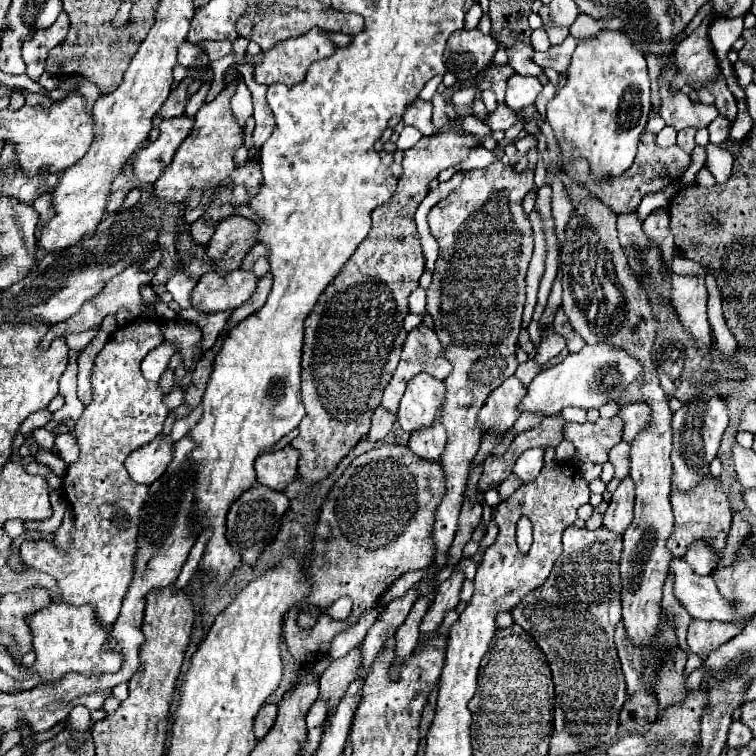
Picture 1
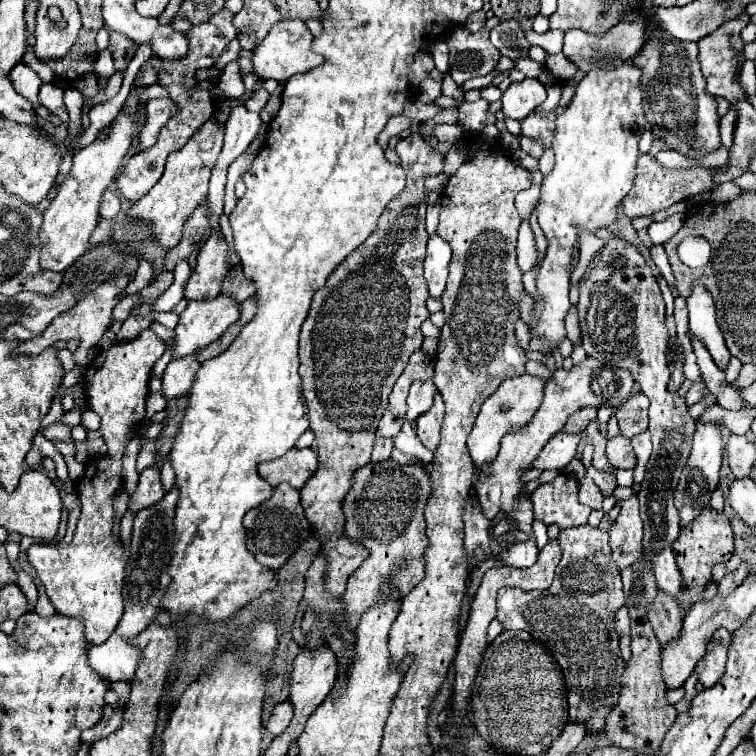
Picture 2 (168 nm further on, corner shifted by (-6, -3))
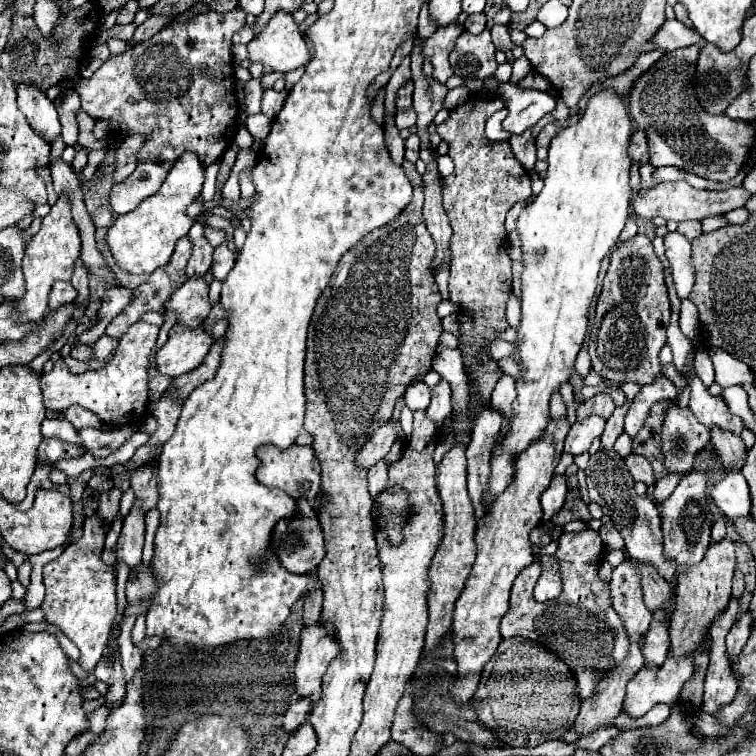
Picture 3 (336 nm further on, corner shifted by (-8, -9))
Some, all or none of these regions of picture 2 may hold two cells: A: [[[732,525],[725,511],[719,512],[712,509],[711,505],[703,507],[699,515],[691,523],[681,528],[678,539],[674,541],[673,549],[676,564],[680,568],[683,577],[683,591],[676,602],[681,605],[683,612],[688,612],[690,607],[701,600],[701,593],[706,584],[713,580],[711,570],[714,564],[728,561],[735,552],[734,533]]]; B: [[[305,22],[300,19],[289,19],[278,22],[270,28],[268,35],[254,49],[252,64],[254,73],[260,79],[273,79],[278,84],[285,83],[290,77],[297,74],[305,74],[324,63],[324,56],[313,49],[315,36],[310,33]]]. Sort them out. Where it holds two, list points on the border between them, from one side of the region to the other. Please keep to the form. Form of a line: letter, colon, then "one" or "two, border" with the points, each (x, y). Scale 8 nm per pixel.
A: one
B: one

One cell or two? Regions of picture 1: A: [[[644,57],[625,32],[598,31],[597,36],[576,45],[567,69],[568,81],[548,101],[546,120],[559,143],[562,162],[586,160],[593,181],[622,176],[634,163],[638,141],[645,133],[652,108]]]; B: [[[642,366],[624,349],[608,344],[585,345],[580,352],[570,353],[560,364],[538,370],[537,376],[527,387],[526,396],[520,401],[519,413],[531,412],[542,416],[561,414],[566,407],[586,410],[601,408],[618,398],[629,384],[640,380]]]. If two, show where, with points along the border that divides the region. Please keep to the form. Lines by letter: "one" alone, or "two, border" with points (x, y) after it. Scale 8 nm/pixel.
A: one
B: one

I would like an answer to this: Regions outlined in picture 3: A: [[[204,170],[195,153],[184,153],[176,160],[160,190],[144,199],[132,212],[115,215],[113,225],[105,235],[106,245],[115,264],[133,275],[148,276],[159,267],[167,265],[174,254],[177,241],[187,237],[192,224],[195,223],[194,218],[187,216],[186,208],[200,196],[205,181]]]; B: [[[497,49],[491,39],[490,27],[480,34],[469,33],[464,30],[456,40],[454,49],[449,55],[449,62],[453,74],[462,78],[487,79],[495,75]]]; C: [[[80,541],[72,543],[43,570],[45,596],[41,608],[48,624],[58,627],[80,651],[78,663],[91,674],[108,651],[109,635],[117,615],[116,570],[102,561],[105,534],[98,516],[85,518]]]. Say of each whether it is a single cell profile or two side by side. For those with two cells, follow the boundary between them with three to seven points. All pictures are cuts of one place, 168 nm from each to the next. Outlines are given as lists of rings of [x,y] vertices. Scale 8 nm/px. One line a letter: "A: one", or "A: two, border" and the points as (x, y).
A: one
B: one
C: one

